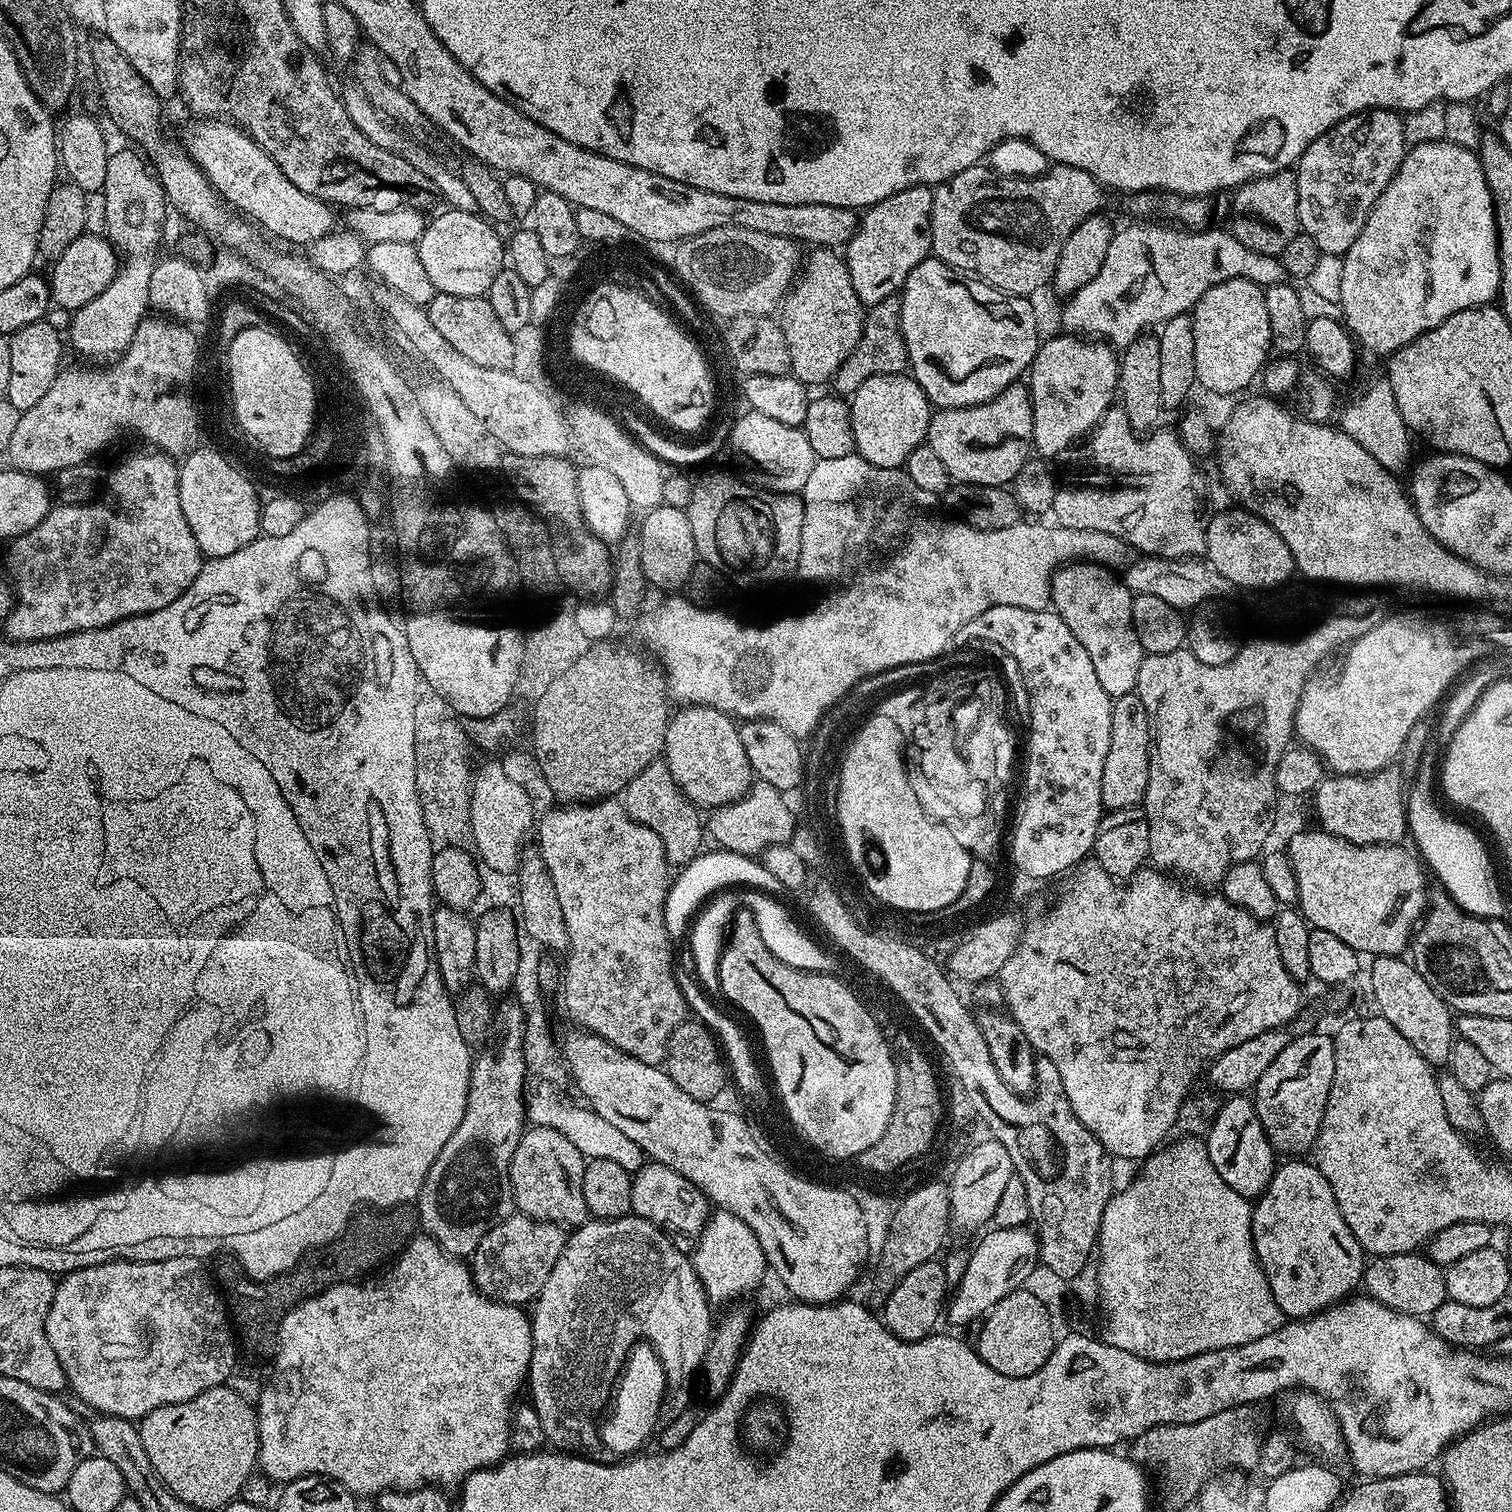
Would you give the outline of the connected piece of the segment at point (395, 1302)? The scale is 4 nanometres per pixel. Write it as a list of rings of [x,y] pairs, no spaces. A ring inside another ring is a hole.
[[[423,1234],[413,1235],[407,1246],[405,1246],[404,1251],[398,1256],[398,1263],[399,1267],[396,1268],[395,1277],[393,1279],[386,1279],[377,1284],[367,1284],[367,1287],[363,1288],[343,1287],[328,1292],[328,1300],[334,1298],[334,1296],[338,1296],[338,1298],[342,1300],[342,1296],[346,1296],[346,1302],[348,1302],[348,1332],[346,1332],[346,1336],[342,1336],[342,1344],[336,1344],[336,1346],[332,1348],[334,1352],[330,1352],[330,1348],[328,1348],[328,1374],[322,1376],[322,1378],[316,1376],[316,1380],[312,1380],[312,1382],[314,1382],[312,1388],[314,1388],[316,1392],[310,1392],[310,1400],[308,1400],[308,1404],[306,1404],[310,1410],[308,1410],[306,1414],[304,1414],[304,1382],[296,1382],[296,1366],[280,1366],[270,1370],[272,1381],[270,1381],[269,1384],[265,1383],[263,1387],[261,1387],[258,1403],[255,1405],[258,1434],[260,1435],[260,1459],[258,1461],[258,1468],[268,1480],[272,1482],[277,1482],[277,1480],[280,1480],[279,1482],[287,1482],[296,1480],[305,1474],[326,1476],[329,1480],[337,1480],[339,1484],[346,1486],[353,1494],[360,1498],[372,1495],[372,1497],[375,1497],[379,1493],[391,1492],[393,1490],[426,1488],[429,1486],[439,1486],[441,1489],[448,1490],[451,1489],[451,1484],[456,1484],[456,1486],[463,1485],[464,1479],[466,1479],[471,1472],[477,1472],[479,1468],[490,1468],[494,1464],[499,1464],[501,1460],[509,1455],[508,1435],[512,1429],[512,1410],[518,1400],[516,1391],[522,1388],[522,1385],[525,1383],[528,1367],[530,1366],[530,1358],[532,1357],[532,1321],[529,1313],[525,1311],[523,1307],[515,1304],[499,1304],[497,1300],[483,1296],[483,1294],[476,1289],[476,1283],[472,1280],[471,1267],[469,1267],[463,1259],[448,1255],[448,1253],[440,1249],[438,1242],[432,1240],[429,1236]]]

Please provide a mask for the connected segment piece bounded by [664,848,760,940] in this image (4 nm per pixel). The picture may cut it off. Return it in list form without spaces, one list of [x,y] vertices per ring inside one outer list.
[[[715,849],[716,852],[703,851],[679,872],[669,885],[667,900],[664,903],[664,921],[669,936],[674,940],[682,939],[689,931],[689,922],[697,915],[703,904],[724,889],[742,888],[746,882],[758,878],[758,870],[752,866],[753,857],[734,854],[732,851]]]

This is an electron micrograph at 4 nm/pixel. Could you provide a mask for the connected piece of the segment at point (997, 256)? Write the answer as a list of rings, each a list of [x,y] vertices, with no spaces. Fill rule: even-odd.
[[[983,163],[975,164],[962,170],[962,174],[954,174],[946,183],[935,185],[930,210],[931,255],[958,272],[984,280],[999,292],[1035,297],[1039,288],[1047,289],[1051,285],[1066,238],[1070,238],[1086,218],[1103,209],[1100,207],[1104,204],[1104,195],[1105,189],[1086,174],[1086,170],[1066,164],[1052,164],[1040,176],[1028,179],[999,175],[994,178],[992,168]]]

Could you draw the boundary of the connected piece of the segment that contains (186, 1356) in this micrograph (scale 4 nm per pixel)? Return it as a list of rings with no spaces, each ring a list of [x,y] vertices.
[[[170,1258],[166,1262],[107,1260],[104,1264],[85,1264],[83,1268],[65,1272],[59,1277],[54,1302],[50,1302],[50,1310],[46,1314],[46,1338],[50,1338],[50,1346],[54,1346],[54,1354],[58,1354],[58,1362],[62,1362],[62,1370],[68,1379],[68,1388],[76,1391],[77,1398],[82,1403],[89,1404],[94,1410],[93,1413],[136,1422],[140,1417],[150,1414],[150,1410],[158,1410],[158,1406],[186,1402],[206,1390],[221,1387],[227,1377],[234,1372],[237,1367],[235,1364],[238,1340],[234,1335],[225,1301],[221,1293],[220,1296],[216,1293],[216,1288],[208,1277],[209,1269],[204,1267],[201,1261],[194,1258]]]

